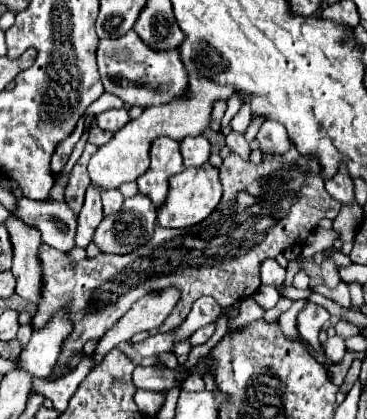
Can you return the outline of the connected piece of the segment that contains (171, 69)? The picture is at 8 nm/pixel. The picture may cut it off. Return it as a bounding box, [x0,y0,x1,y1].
[97,31,187,107]

